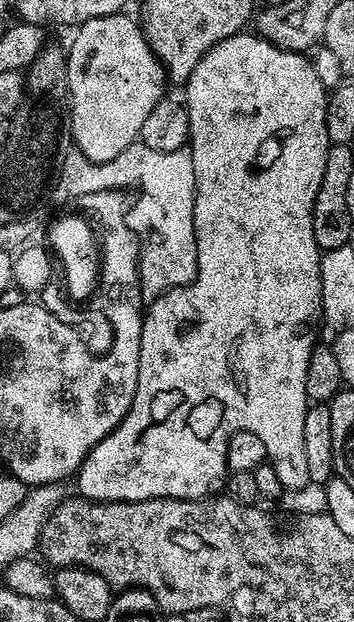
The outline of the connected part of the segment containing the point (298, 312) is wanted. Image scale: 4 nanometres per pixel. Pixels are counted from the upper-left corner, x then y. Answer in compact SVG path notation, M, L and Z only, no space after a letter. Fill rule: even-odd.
M256 33L232 35L210 49L203 57L203 61L199 61L199 65L195 65L191 77L185 80L183 90L185 90L185 96L183 96L185 112L189 115L189 142L187 146L191 153L191 161L195 165L195 213L193 214L193 224L195 225L195 241L197 242L197 276L186 287L176 287L167 293L163 293L158 299L152 300L144 308L141 321L141 340L139 341L139 381L135 385L135 397L131 401L131 409L127 409L127 413L120 425L107 437L103 437L103 441L99 441L99 445L93 447L89 456L83 461L81 470L75 476L77 487L81 490L78 492L84 498L91 499L95 503L134 503L135 501L147 501L148 499L196 499L201 501L214 493L220 492L227 479L225 458L227 457L229 436L234 435L237 431L250 431L255 433L255 437L259 437L259 441L263 441L265 458L275 469L275 473L279 475L282 488L301 487L309 483L307 457L303 454L303 417L305 416L306 407L310 406L309 398L305 392L307 389L307 365L309 364L309 358L314 346L318 342L317 322L320 324L323 319L321 313L321 257L323 252L315 241L313 202L315 201L315 193L319 193L319 185L323 182L323 165L327 165L327 153L331 146L327 137L327 125L325 124L326 96L323 94L319 77L315 77L312 58L306 57L299 51L284 51L282 47L276 47L274 43L261 38Z

